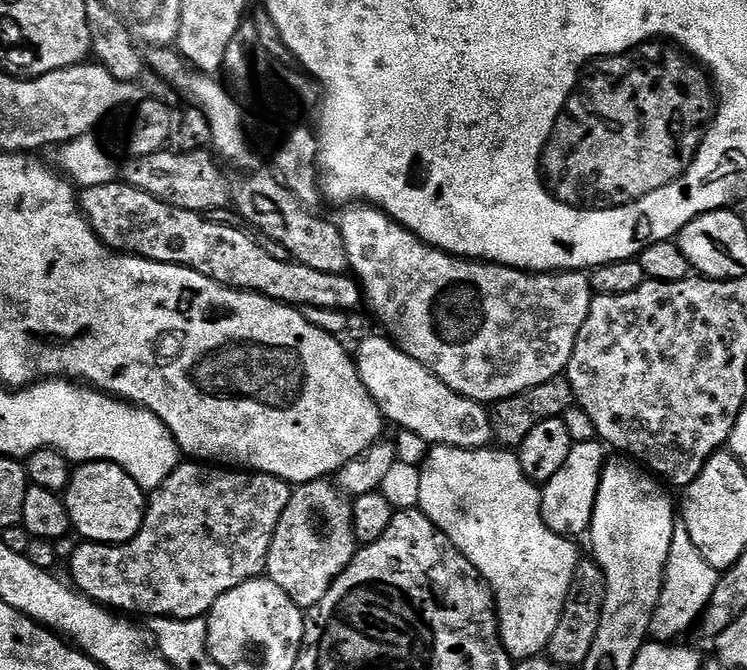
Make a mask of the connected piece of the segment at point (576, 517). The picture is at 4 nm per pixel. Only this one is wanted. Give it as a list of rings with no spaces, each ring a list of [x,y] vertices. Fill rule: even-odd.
[[[582,441],[573,443],[570,450],[570,458],[566,458],[562,470],[554,474],[548,483],[543,485],[540,493],[540,513],[550,530],[554,534],[569,538],[580,538],[592,527],[592,515],[596,505],[596,495],[600,489],[600,476],[604,473],[606,463],[606,448],[603,443]]]

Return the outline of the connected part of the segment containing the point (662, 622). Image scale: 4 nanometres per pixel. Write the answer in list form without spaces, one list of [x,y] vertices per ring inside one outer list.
[[[677,526],[672,535],[672,549],[668,565],[664,571],[664,589],[652,619],[651,635],[655,636],[680,636],[692,623],[699,621],[704,615],[704,607],[710,602],[718,583],[718,574],[698,554],[698,546],[690,538],[688,531]]]

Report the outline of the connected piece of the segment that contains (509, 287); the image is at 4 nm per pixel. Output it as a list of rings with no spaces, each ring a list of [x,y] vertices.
[[[352,206],[347,212],[346,222],[352,226],[353,232],[352,236],[348,236],[348,267],[362,289],[363,299],[380,315],[385,328],[383,331],[387,333],[392,343],[406,354],[410,354],[410,358],[422,362],[422,366],[426,366],[426,370],[430,370],[442,382],[446,382],[450,390],[471,400],[495,402],[510,398],[514,394],[522,394],[522,390],[530,390],[530,386],[542,386],[542,382],[550,382],[567,369],[574,354],[574,342],[578,338],[578,330],[582,330],[582,322],[586,322],[594,299],[591,279],[583,271],[533,274],[518,268],[508,268],[505,264],[466,260],[463,256],[452,256],[448,252],[443,252],[441,248],[434,248],[425,240],[418,239],[409,228],[404,228],[398,221],[391,220],[385,212],[375,206]]]

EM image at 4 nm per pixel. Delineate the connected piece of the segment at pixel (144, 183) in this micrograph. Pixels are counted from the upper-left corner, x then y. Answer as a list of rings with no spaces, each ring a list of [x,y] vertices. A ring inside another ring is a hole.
[[[161,150],[145,156],[134,156],[125,161],[124,168],[122,164],[123,183],[134,186],[178,210],[207,214],[219,208],[228,208],[233,199],[233,189],[230,184],[228,188],[228,180],[224,177],[225,169],[211,151]]]

